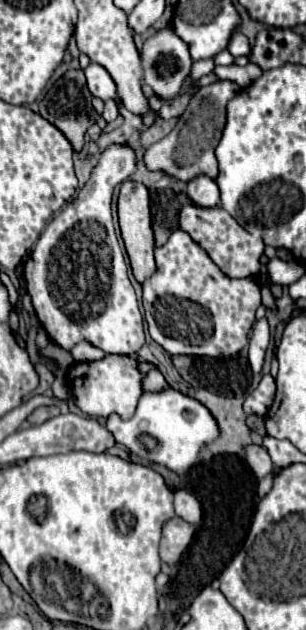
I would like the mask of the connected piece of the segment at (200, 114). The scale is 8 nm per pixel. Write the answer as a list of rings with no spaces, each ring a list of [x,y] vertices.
[[[218,80],[212,82],[204,88],[200,88],[186,112],[182,116],[178,116],[176,126],[172,128],[170,134],[166,134],[160,142],[152,144],[146,154],[144,154],[144,162],[148,170],[162,170],[182,182],[192,180],[198,174],[206,174],[210,178],[216,178],[218,174],[218,160],[214,156],[214,150],[222,138],[222,130],[226,126],[226,104],[240,92],[240,86],[236,82],[230,80]]]

